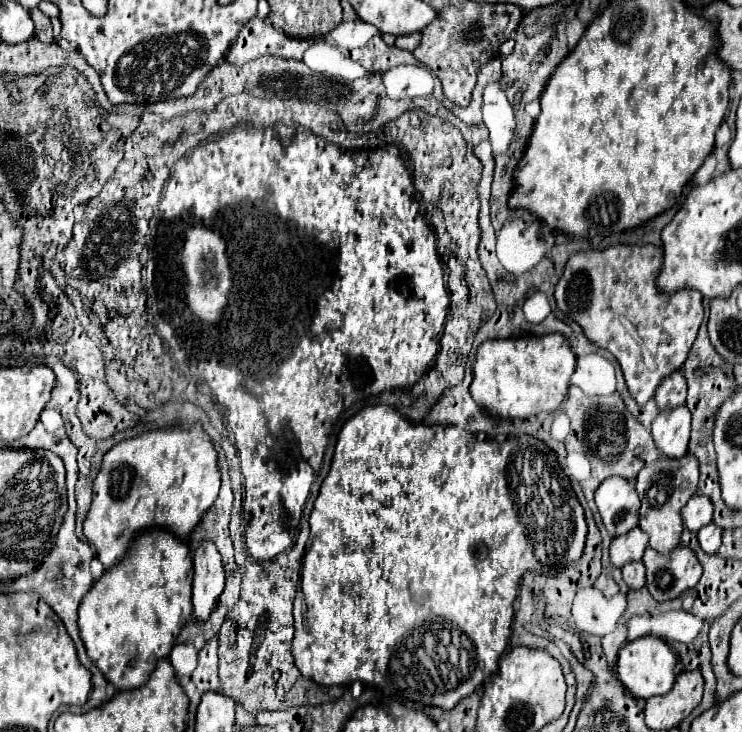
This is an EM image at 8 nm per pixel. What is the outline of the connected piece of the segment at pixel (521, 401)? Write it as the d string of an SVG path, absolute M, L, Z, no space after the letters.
M557 332L545 336L485 340L477 348L471 396L493 416L525 420L539 412L555 412L559 408L567 396L573 370L575 354L571 352L571 344Z

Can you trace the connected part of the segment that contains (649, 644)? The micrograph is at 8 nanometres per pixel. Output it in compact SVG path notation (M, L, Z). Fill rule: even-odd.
M643 636L633 642L627 642L621 648L619 660L617 660L617 674L619 674L619 680L625 686L625 690L631 692L635 698L651 698L651 696L659 696L659 694L667 694L673 688L675 664L677 664L675 654L661 638Z

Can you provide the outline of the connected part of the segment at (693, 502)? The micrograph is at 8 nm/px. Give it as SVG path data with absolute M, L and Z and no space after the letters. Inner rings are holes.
M695 494L681 510L681 516L683 516L683 526L697 532L699 528L703 528L705 524L709 524L713 520L713 504L707 496Z

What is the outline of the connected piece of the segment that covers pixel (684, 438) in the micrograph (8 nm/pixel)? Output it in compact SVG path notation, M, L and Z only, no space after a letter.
M687 406L659 412L651 428L651 436L653 442L657 444L657 450L669 458L681 458L687 454L689 434L691 434L691 416Z

